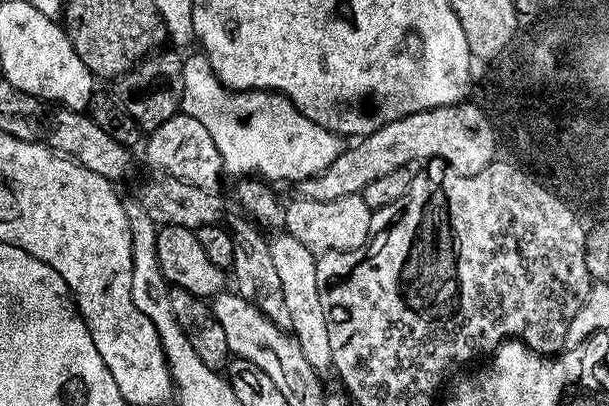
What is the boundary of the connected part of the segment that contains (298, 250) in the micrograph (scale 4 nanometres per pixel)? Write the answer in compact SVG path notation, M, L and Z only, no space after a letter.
M285 232L275 234L278 235L275 238L271 237L269 244L272 248L272 261L280 279L280 288L284 291L284 308L288 308L289 329L292 331L293 338L300 344L300 348L304 352L304 360L308 360L310 367L319 372L329 371L331 369L332 348L328 348L328 328L324 320L324 304L320 304L320 288L316 284L318 259L313 250L304 248L304 244L300 244L300 240L296 240L296 236Z

